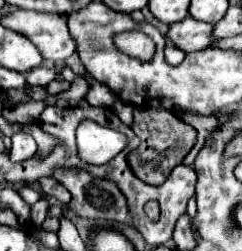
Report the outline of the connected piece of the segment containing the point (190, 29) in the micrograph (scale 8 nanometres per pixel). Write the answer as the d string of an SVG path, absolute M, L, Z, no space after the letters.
M185 17L183 21L169 27L167 37L171 37L179 49L183 49L185 53L191 53L191 51L199 51L213 45L217 39L211 33L213 33L211 23Z

